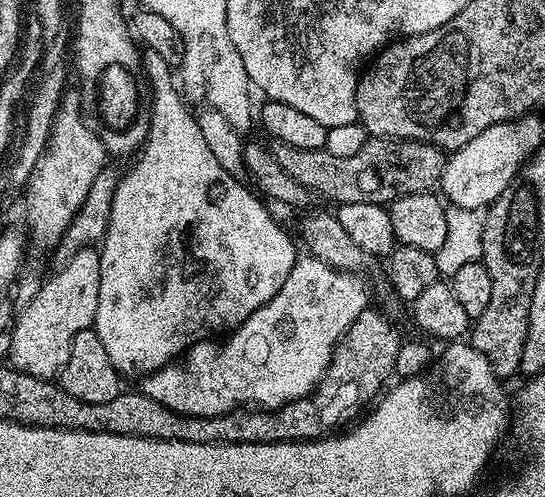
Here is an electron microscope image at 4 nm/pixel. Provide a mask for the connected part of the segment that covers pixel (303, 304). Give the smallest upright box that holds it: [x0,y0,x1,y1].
[142,259,370,416]

